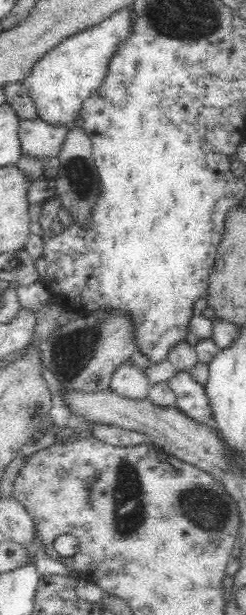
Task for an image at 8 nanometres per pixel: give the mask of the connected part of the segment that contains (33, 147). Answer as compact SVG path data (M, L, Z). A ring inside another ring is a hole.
M38 117L33 120L19 118L20 152L40 160L56 157L69 128L70 125L52 126Z

